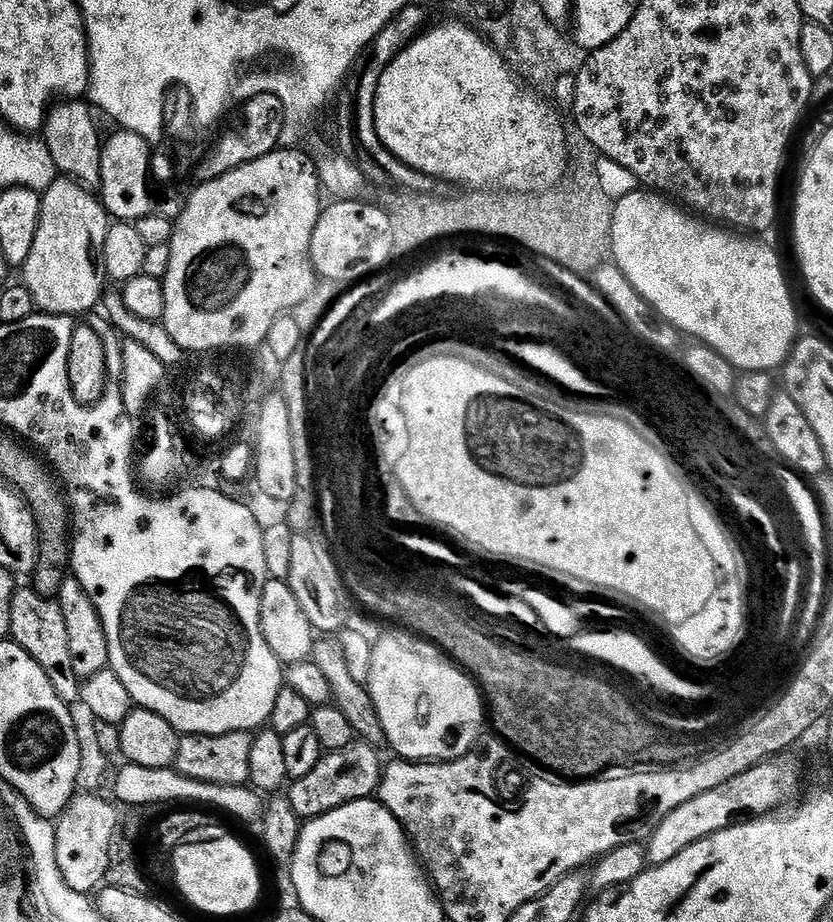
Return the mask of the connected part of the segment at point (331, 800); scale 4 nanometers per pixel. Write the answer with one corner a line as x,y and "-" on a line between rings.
353,742
342,751
325,753
310,774
289,785
286,801
301,820
309,820
328,813
352,801
369,799
378,789
383,772
377,749

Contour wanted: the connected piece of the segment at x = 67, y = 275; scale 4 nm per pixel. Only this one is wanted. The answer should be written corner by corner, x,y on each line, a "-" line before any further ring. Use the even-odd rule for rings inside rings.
57,178
41,195
34,245
20,272
33,307
43,315
82,316
100,298
99,271
97,263
94,264
93,250
94,244
103,243
110,227
110,217
101,201
91,194
83,185

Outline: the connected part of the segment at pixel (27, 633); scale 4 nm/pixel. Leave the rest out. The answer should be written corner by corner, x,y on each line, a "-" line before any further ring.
17,587
12,593
9,633
12,643
26,650
26,654
30,654
30,658
42,666
56,695
67,697
74,677
68,666
68,643
64,637
64,619
59,603
55,599
38,595
31,587

